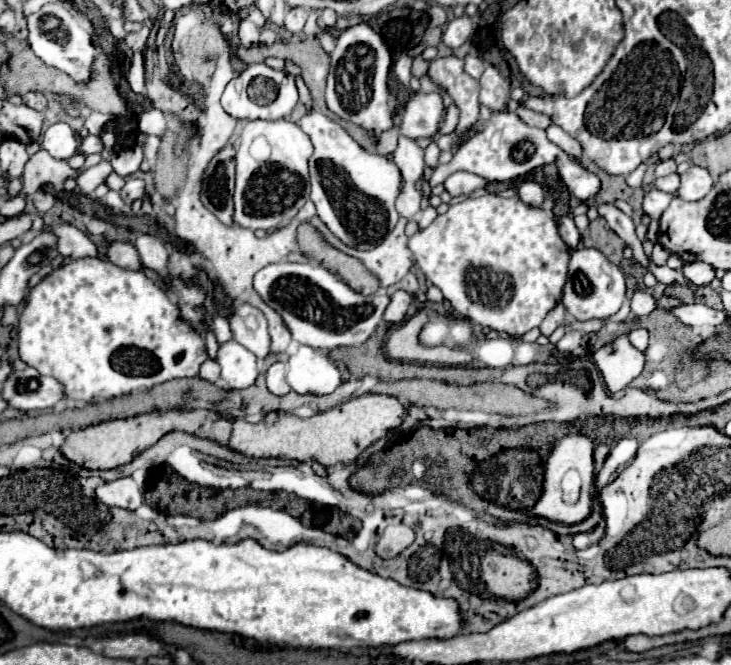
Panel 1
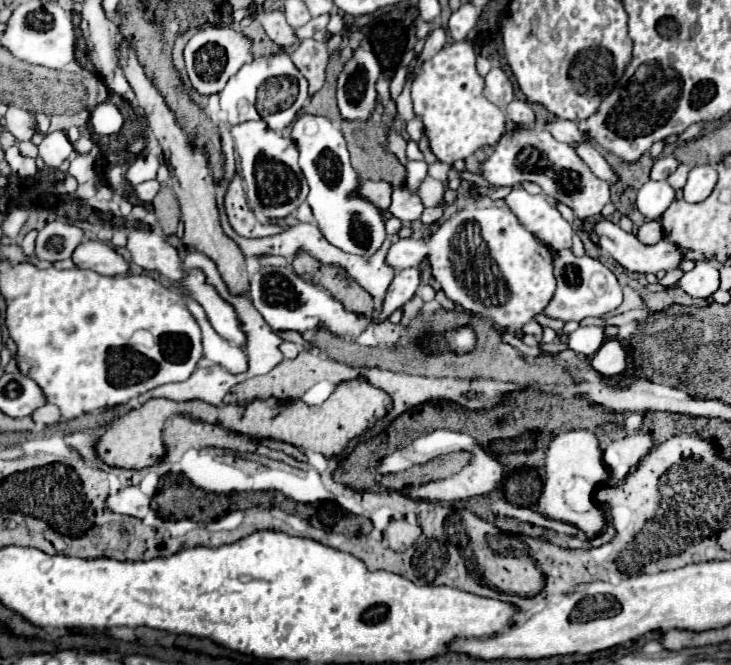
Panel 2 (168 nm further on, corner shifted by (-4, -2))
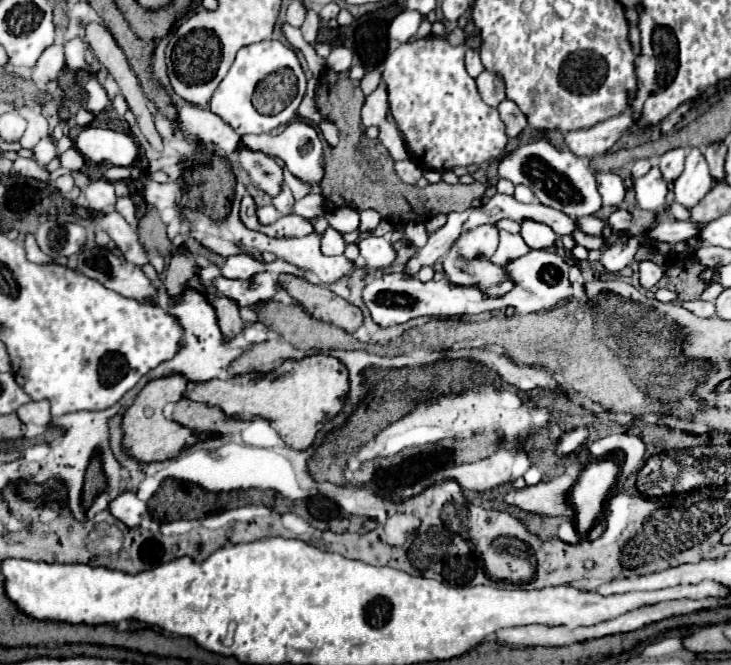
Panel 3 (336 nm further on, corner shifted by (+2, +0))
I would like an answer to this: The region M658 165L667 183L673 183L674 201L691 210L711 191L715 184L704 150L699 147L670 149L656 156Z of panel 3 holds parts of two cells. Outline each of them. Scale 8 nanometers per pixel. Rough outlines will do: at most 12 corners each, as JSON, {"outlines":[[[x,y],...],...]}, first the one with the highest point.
{"outlines":[[[677,147],[656,156],[667,183],[681,175],[688,150]],[[688,148],[673,182],[674,201],[691,210],[715,184],[704,150]]]}

